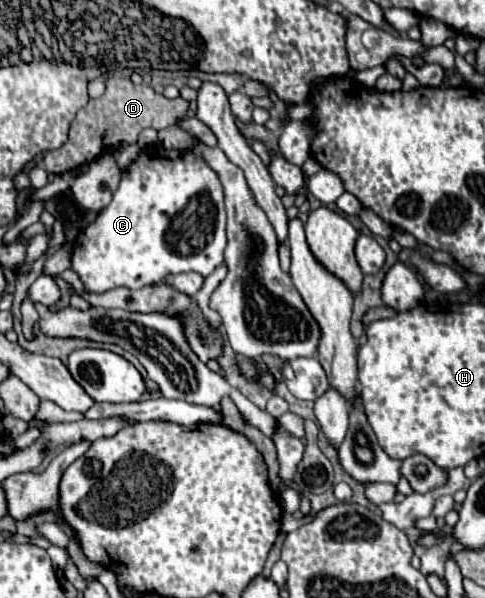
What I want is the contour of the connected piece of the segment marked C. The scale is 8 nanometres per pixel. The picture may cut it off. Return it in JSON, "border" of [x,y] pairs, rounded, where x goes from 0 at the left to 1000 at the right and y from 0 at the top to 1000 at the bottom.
{"border":[[[313,247],[252,284],[247,308],[202,365],[153,401],[148,452],[169,465],[181,485],[219,488],[243,478],[297,482],[346,458],[408,455],[433,462],[454,441],[466,415],[466,351],[454,294],[400,251]]]}

